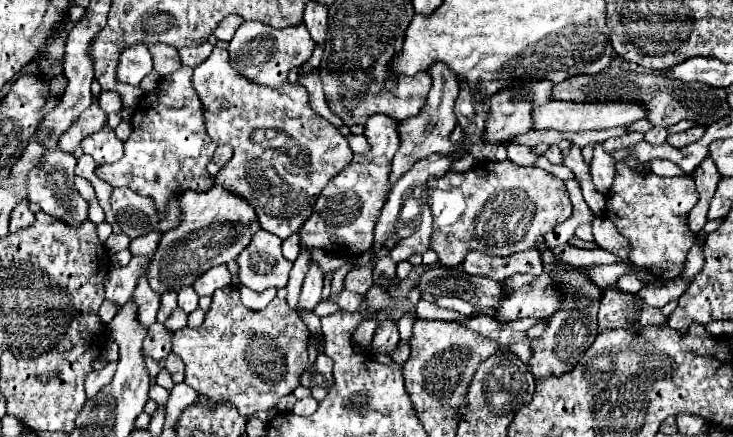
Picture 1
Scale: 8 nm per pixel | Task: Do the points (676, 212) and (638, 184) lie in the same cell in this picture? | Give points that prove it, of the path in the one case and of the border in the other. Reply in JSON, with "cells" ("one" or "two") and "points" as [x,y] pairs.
{"cells":"one","points":[[676,210],[658,194]]}

